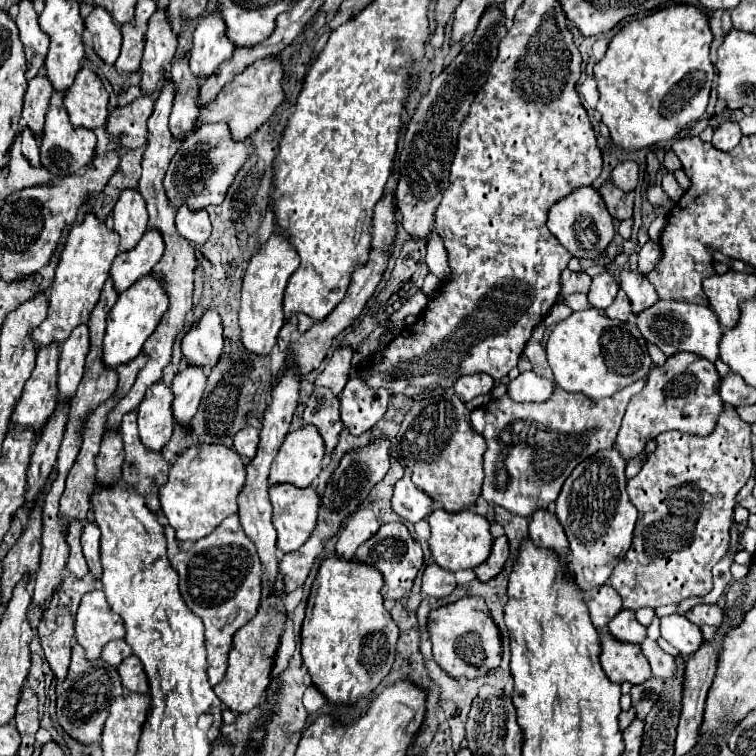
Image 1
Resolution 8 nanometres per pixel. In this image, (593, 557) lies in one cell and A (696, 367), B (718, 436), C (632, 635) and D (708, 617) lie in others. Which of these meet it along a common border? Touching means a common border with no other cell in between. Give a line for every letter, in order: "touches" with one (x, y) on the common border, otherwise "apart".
A: touches (620, 453)
B: touches (633, 530)
C: apart
D: apart

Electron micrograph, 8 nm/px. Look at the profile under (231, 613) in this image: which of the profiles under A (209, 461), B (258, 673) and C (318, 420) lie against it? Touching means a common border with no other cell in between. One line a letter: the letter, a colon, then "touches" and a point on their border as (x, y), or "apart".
A: touches (199, 538)
B: touches (232, 638)
C: apart

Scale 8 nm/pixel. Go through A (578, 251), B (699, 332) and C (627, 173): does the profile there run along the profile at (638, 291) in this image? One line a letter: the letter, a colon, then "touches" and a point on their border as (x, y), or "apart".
A: apart
B: touches (647, 308)
C: apart

